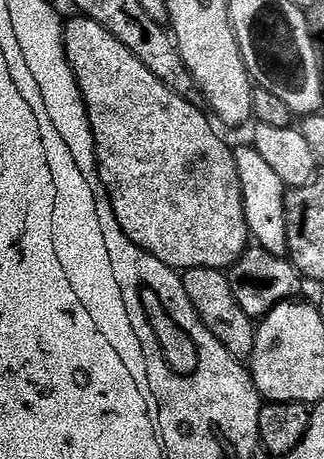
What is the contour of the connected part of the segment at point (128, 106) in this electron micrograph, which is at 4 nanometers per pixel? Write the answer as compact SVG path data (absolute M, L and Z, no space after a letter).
M75 18L64 23L64 55L84 98L97 156L116 155L116 195L110 199L113 220L122 226L130 241L177 272L195 267L224 271L231 267L250 247L245 222L224 223L228 219L226 205L235 206L238 201L238 170L231 146L220 139L212 128L213 120L188 100L191 98L166 89L98 21Z

